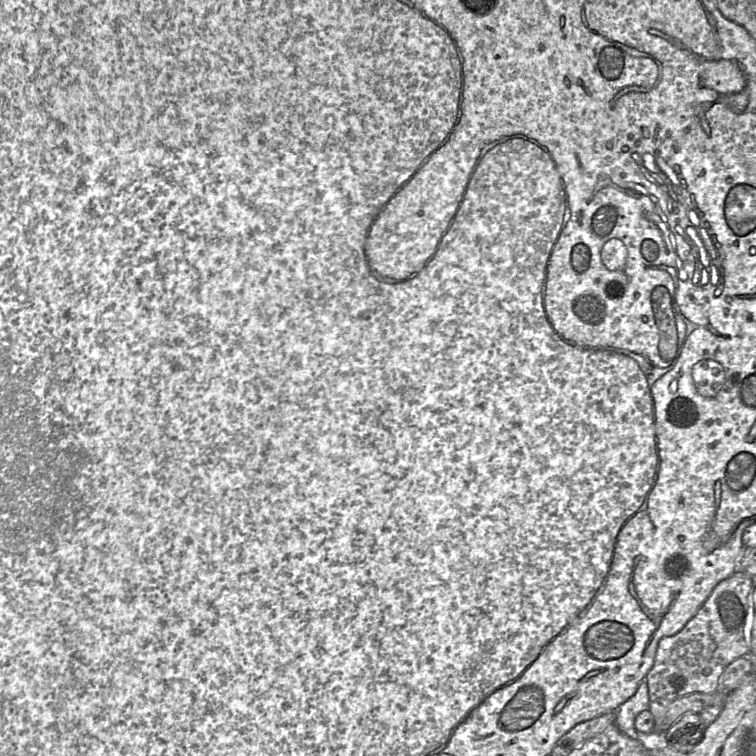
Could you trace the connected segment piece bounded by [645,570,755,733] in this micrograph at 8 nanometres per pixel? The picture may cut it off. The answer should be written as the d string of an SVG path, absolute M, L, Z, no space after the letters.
M736 570L730 577L722 580L714 587L711 594L702 604L698 612L687 622L687 624L678 633L676 633L673 636L668 636L660 640L656 650L654 665L645 677L645 681L648 684L648 690L649 690L649 711L654 717L654 731L657 731L658 733L658 726L665 719L668 708L673 701L695 692L713 693L718 690L721 690L720 677L726 666L728 666L731 662L733 662L739 657L749 655L750 653L749 633L750 633L750 622L752 617L752 591L754 587L755 587L755 580L753 578L747 576L741 571Z

